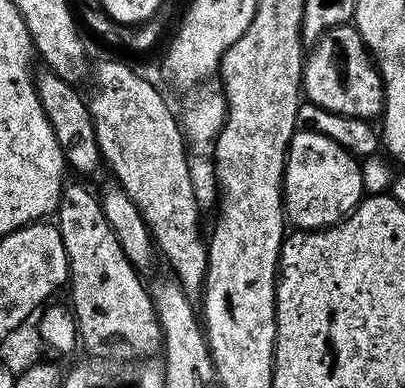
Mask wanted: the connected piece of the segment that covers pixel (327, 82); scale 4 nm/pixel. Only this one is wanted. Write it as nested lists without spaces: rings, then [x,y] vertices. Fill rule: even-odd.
[[[351,24],[329,30],[311,50],[304,66],[303,92],[311,104],[343,117],[375,122],[384,116],[384,80],[360,32]]]

